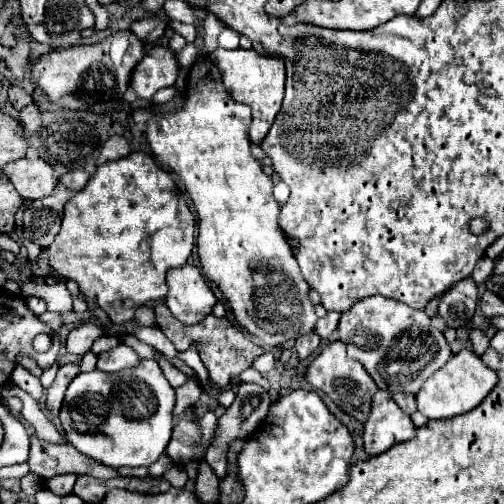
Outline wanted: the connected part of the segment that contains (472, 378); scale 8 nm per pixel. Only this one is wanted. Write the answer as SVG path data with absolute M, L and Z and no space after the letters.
M462 349L456 355L452 355L450 361L442 369L438 369L416 393L418 411L428 419L450 419L456 415L464 415L478 407L484 401L484 397L494 389L496 383L498 383L496 371L486 367L474 351Z

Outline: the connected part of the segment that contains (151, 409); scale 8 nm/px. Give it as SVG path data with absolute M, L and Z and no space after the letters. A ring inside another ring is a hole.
M144 359L140 367L136 369L124 369L120 373L104 373L104 371L90 371L90 373L78 373L74 381L68 385L64 407L62 407L62 427L64 437L68 443L72 443L80 453L100 461L108 467L140 467L140 465L152 465L166 449L172 433L172 409L174 409L174 389L162 375L162 369L156 361ZM88 415L98 417L98 425L90 429L92 425L86 421Z

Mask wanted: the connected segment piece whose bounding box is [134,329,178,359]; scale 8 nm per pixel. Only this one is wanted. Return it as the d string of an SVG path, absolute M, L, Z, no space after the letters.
M136 329L134 335L136 335L140 341L144 341L144 343L152 345L154 349L158 349L160 353L164 353L166 357L170 357L170 359L178 355L176 347L162 335L160 329Z

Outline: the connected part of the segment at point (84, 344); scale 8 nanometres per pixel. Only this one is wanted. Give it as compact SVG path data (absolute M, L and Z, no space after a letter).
M84 323L74 327L66 337L66 351L70 355L84 355L90 351L96 337L102 337L102 327L94 323Z

